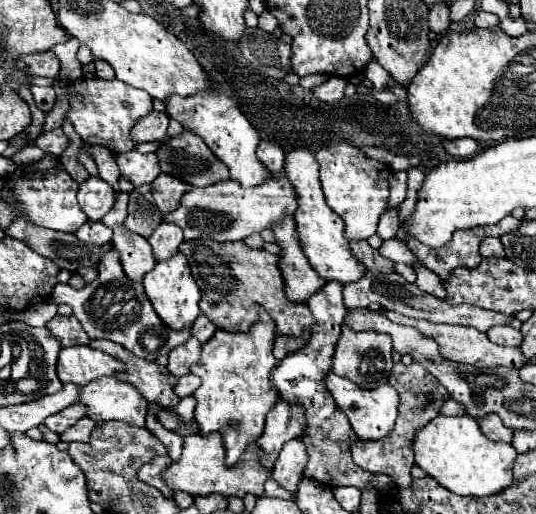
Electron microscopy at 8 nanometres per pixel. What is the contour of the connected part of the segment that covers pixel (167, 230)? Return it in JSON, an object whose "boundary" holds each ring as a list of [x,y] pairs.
{"boundary":[[[162,223],[152,237],[148,239],[148,243],[152,245],[154,257],[156,259],[170,259],[170,255],[178,253],[178,245],[184,241],[182,237],[182,229],[172,225],[172,223]]]}

